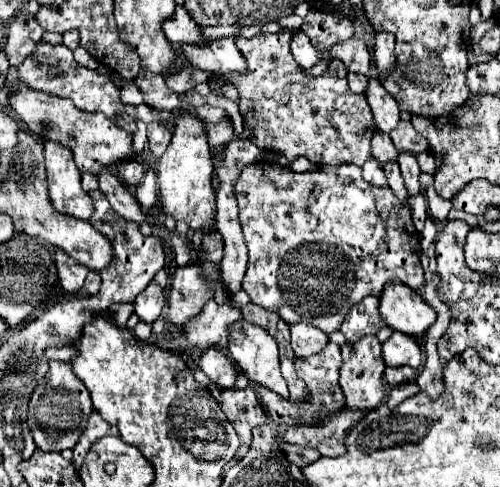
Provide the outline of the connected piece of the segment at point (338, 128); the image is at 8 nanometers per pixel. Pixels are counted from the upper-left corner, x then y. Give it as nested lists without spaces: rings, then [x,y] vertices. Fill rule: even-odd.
[[[291,31],[281,33],[263,33],[255,35],[251,39],[237,37],[235,39],[239,51],[249,61],[249,73],[247,75],[215,75],[211,77],[211,85],[219,89],[217,79],[229,79],[239,89],[239,111],[243,113],[245,127],[253,131],[251,141],[265,149],[265,151],[277,151],[285,155],[289,161],[297,157],[307,157],[315,165],[343,165],[343,163],[355,163],[363,165],[371,157],[371,137],[375,133],[373,115],[369,109],[369,103],[365,95],[355,95],[347,87],[347,69],[339,59],[333,59],[323,75],[319,77],[307,77],[303,69],[295,63],[289,43],[291,43]]]

